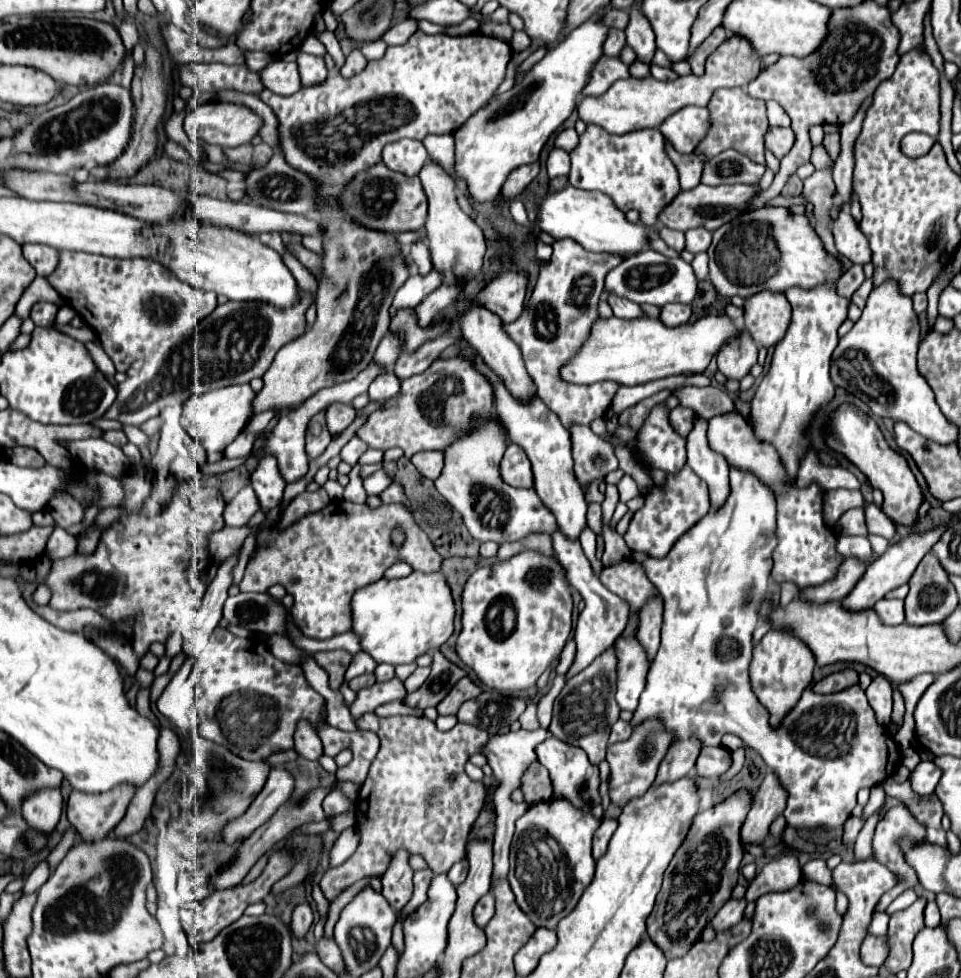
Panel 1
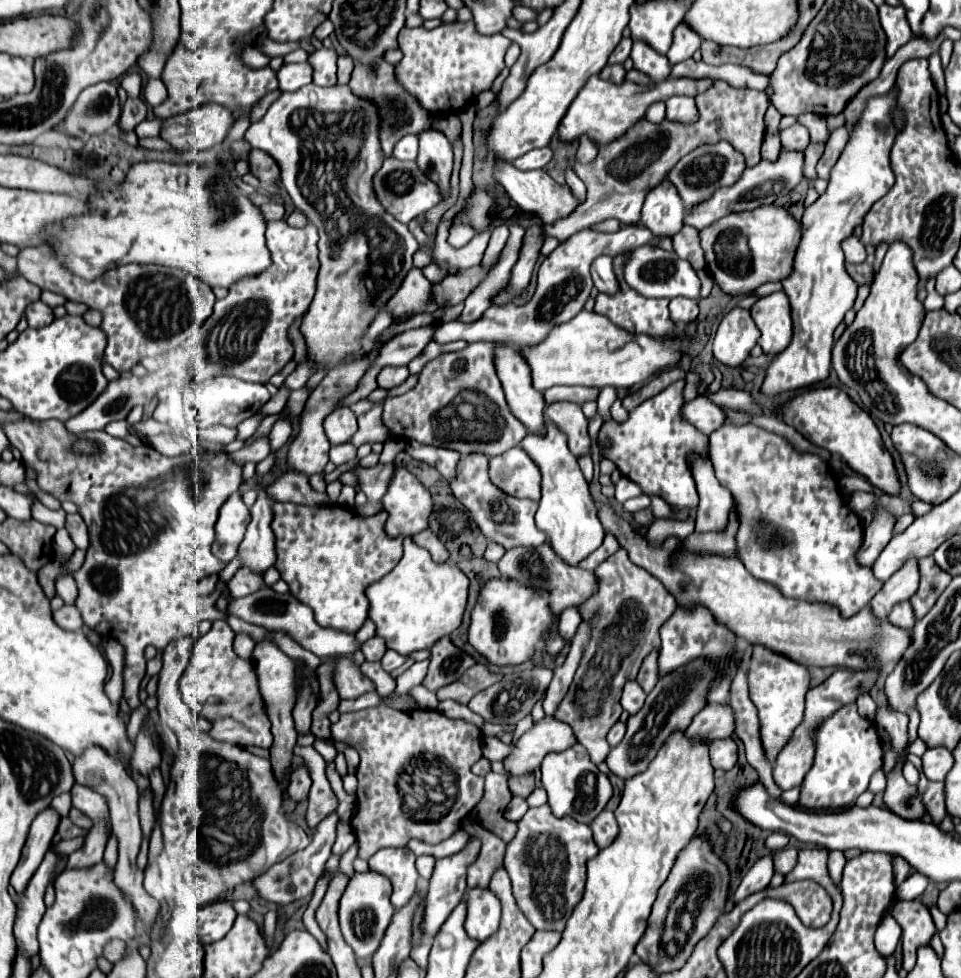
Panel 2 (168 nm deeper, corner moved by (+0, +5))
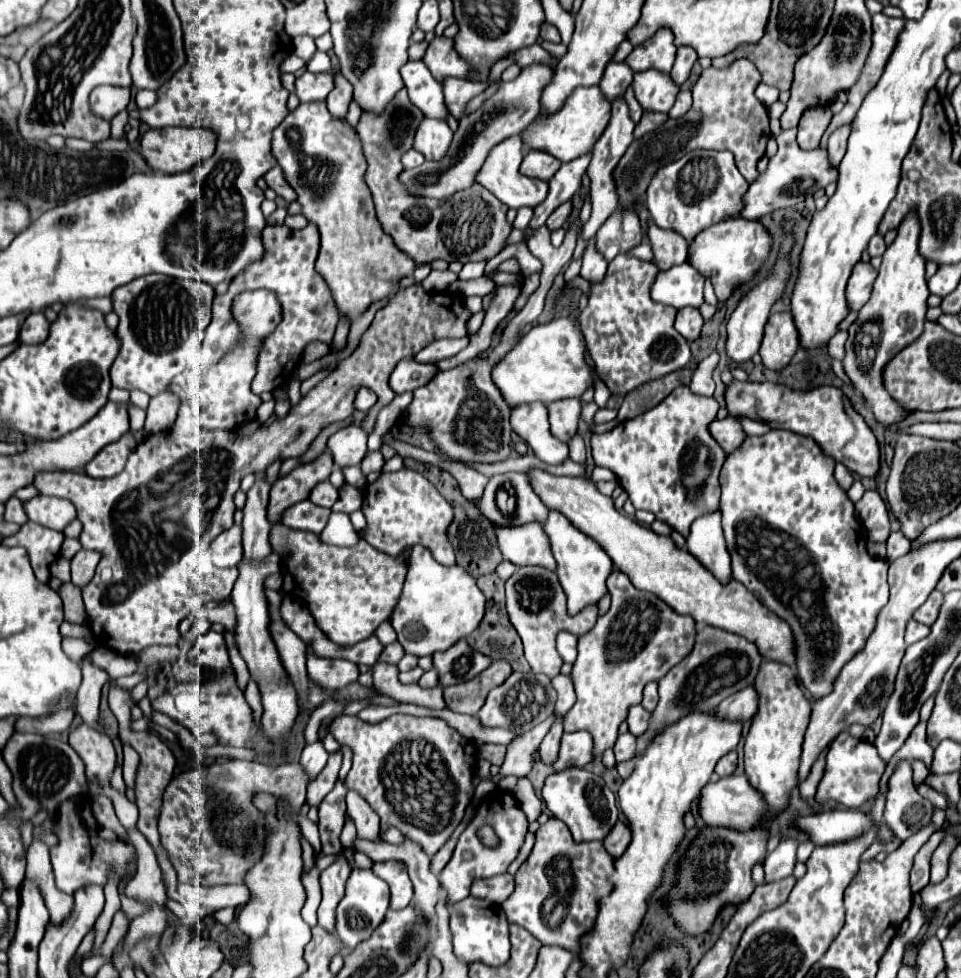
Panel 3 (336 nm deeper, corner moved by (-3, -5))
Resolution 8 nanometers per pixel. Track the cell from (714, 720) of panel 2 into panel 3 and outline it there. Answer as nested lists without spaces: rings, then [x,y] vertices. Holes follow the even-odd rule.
[[[747,686],[735,694],[731,694],[729,698],[725,698],[719,706],[717,706],[717,716],[719,718],[729,718],[729,720],[739,720],[745,722],[751,716],[755,716],[757,712],[757,690],[753,686]]]

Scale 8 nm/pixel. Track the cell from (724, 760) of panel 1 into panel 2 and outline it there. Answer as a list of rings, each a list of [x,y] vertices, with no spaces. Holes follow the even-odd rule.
[[[732,738],[714,740],[710,744],[710,762],[714,768],[730,770],[730,768],[734,768],[736,760],[738,760],[738,750],[736,750],[736,742]]]

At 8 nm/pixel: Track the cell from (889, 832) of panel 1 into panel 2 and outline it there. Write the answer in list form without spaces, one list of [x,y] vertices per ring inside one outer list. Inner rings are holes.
[[[896,856],[896,858],[892,858],[892,868],[894,868],[894,884],[900,886],[908,878],[910,866],[908,866],[908,862],[904,858]]]

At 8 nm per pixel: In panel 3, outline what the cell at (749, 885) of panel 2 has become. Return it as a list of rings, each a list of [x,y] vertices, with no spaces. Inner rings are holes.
[[[783,838],[779,846],[765,860],[765,882],[781,880],[793,874],[797,862],[797,838]]]

